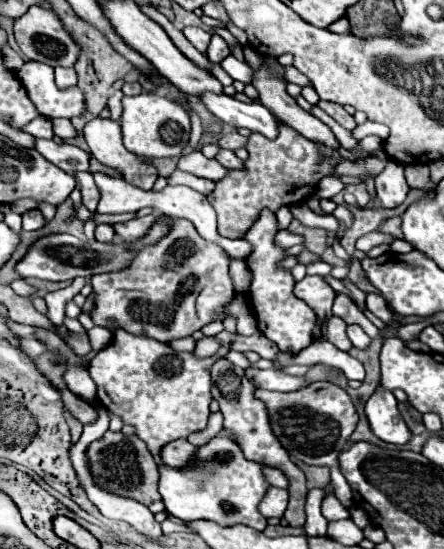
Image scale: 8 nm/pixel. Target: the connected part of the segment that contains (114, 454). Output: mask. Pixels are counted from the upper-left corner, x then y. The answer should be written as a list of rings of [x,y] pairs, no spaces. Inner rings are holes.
[[[105,432],[103,438],[93,442],[89,446],[89,462],[91,472],[95,476],[95,482],[119,496],[135,498],[137,502],[149,506],[151,502],[159,500],[157,484],[159,484],[159,470],[155,470],[155,460],[151,452],[147,450],[145,442],[139,440],[135,434],[123,434],[123,432]]]

